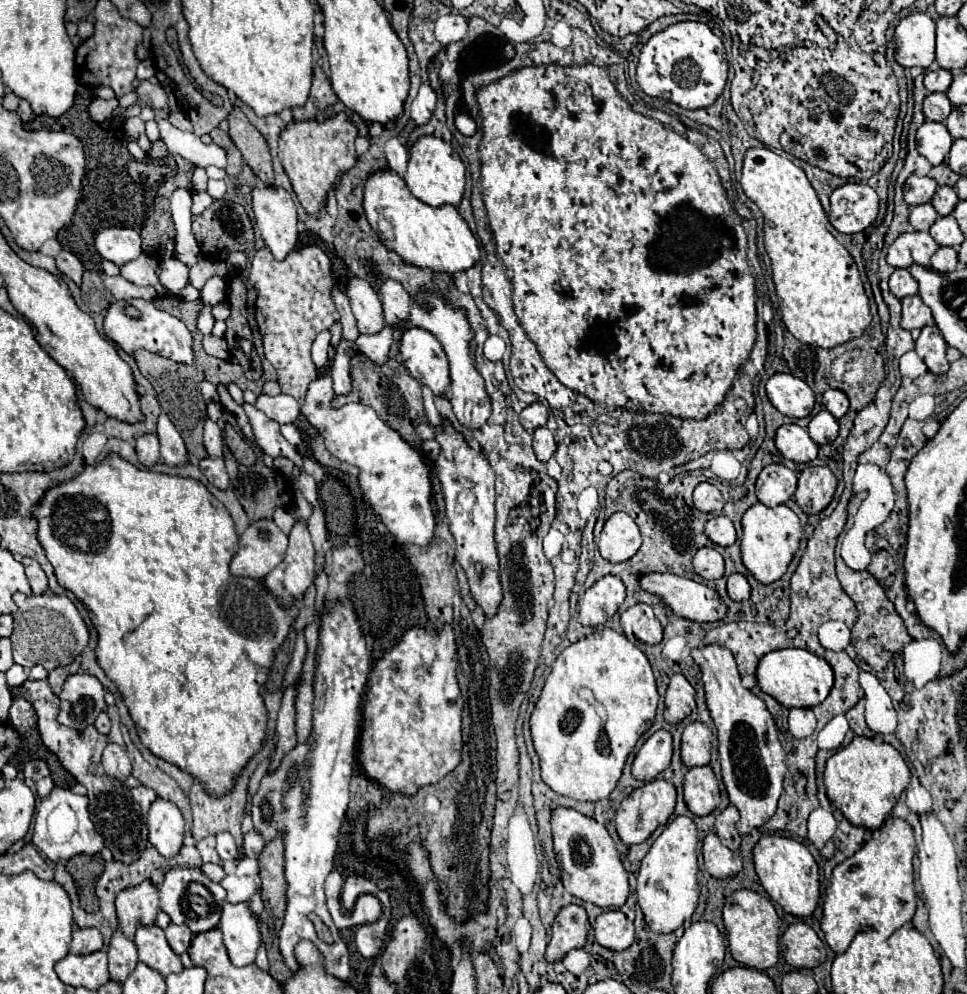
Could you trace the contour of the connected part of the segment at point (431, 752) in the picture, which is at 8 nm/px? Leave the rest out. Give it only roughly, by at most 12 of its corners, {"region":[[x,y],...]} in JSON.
{"region":[[457,656],[369,674],[361,764],[413,796],[461,756]]}

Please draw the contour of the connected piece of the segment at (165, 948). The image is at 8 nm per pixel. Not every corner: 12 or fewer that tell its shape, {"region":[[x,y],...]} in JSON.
{"region":[[139,926],[139,960],[167,978],[181,960],[159,926]]}

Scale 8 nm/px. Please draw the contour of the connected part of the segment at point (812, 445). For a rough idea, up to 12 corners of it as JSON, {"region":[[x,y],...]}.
{"region":[[783,424],[777,450],[793,462],[817,458],[819,444],[797,424]]}

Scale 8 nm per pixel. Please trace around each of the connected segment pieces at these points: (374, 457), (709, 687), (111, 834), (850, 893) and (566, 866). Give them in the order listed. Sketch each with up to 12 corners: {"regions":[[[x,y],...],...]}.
{"regions":[[[331,366],[301,414],[401,545],[435,534],[425,452],[371,406],[333,408]],[[727,648],[691,656],[739,832],[777,810],[787,772],[763,700]],[[45,680],[21,686],[43,744],[87,788],[91,820],[113,860],[149,846],[129,788],[107,776],[107,736],[59,724]],[[889,818],[835,866],[821,930],[857,932],[915,914],[913,828]],[[551,810],[567,892],[623,906],[627,872],[607,828]]]}

